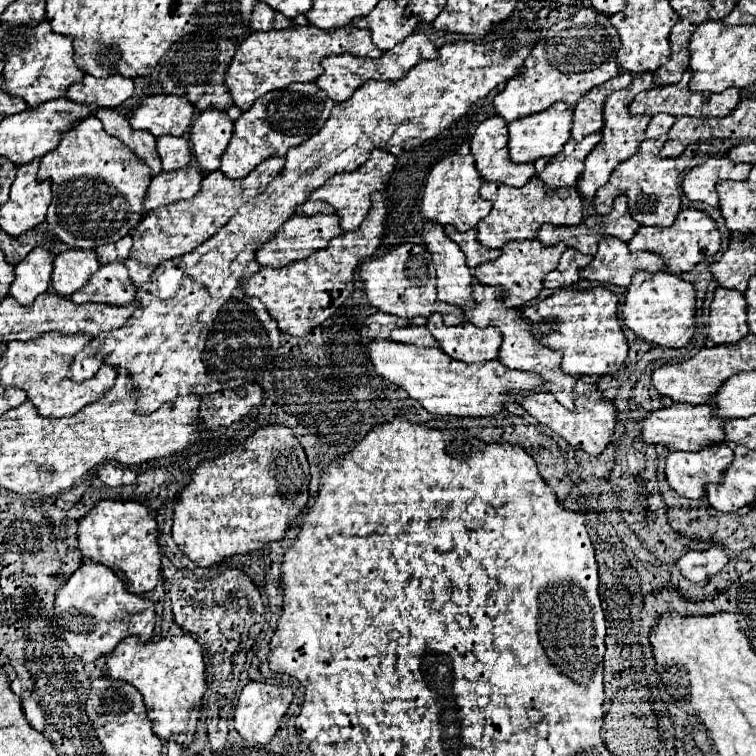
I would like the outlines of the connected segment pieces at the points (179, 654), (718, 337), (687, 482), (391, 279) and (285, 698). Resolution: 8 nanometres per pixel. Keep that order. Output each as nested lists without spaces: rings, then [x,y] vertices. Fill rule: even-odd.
[[[129,636],[117,644],[107,656],[107,672],[111,678],[133,684],[145,700],[147,716],[153,722],[153,732],[163,740],[175,740],[181,746],[191,744],[195,724],[199,720],[199,702],[205,692],[205,664],[201,646],[189,636],[161,638],[159,642],[139,642]]]
[[[715,288],[709,308],[709,338],[715,344],[735,344],[749,334],[745,310],[745,296],[741,292]]]
[[[723,442],[719,444],[709,444],[703,450],[697,452],[671,452],[667,456],[667,466],[665,466],[665,476],[669,486],[683,498],[703,498],[705,496],[705,484],[721,480],[721,474],[733,460],[733,450]]]
[[[399,244],[391,248],[385,256],[363,262],[361,278],[365,284],[365,294],[371,306],[381,312],[397,314],[401,318],[413,316],[431,316],[433,312],[443,314],[445,324],[463,322],[463,310],[443,304],[435,294],[435,266],[431,262],[431,252],[423,244]]]
[[[249,682],[237,700],[237,708],[235,708],[235,730],[249,742],[257,742],[257,744],[265,744],[273,738],[273,734],[279,728],[279,722],[283,718],[283,714],[287,712],[289,704],[293,700],[293,692],[289,686],[273,686],[273,684],[265,684],[265,682]]]

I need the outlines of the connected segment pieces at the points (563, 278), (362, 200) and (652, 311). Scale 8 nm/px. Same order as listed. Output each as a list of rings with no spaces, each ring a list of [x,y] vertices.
[[[567,248],[559,260],[559,266],[545,276],[543,286],[545,288],[563,288],[563,286],[575,284],[579,280],[579,268],[585,268],[591,260],[593,260],[593,256],[585,256],[575,248]]]
[[[375,150],[371,154],[371,158],[367,160],[367,164],[359,166],[353,172],[345,172],[345,174],[335,174],[331,176],[331,180],[327,180],[323,186],[315,188],[309,196],[309,200],[323,200],[327,204],[331,204],[337,210],[337,216],[341,218],[341,228],[347,230],[355,230],[359,228],[361,220],[369,214],[371,210],[371,194],[379,192],[385,188],[389,174],[393,172],[395,166],[395,156],[391,152],[383,152],[383,150]]]
[[[635,272],[631,284],[625,292],[623,302],[623,322],[627,328],[631,328],[639,338],[669,346],[669,348],[681,348],[685,346],[695,330],[695,290],[693,284],[671,274],[671,272]]]

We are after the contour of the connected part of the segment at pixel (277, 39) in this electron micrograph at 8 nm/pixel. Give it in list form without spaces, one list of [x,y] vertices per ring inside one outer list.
[[[351,24],[337,28],[335,32],[323,32],[315,26],[251,32],[241,42],[237,54],[231,60],[231,66],[225,74],[225,84],[233,98],[233,104],[239,106],[241,110],[249,110],[259,96],[271,90],[285,88],[293,82],[315,82],[315,78],[323,74],[321,60],[325,56],[335,56],[335,54],[345,54],[345,52],[367,56],[367,58],[379,58],[383,54],[373,44],[371,34],[367,30],[359,30]]]

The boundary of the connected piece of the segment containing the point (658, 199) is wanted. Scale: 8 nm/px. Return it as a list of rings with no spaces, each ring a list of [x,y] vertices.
[[[665,136],[655,138],[655,140],[643,140],[639,150],[631,158],[623,160],[613,170],[609,182],[605,186],[601,186],[593,198],[593,206],[595,206],[597,214],[611,212],[611,204],[613,204],[615,196],[625,194],[629,198],[629,212],[641,226],[671,226],[675,222],[675,216],[681,210],[679,182],[681,182],[685,168],[689,166],[691,156],[695,154],[695,150],[693,150],[693,146],[689,146],[677,158],[659,158],[659,148],[663,148],[665,140],[667,140]]]

